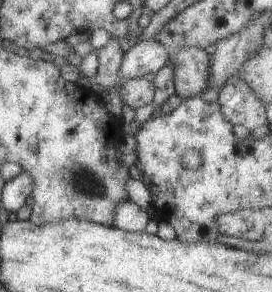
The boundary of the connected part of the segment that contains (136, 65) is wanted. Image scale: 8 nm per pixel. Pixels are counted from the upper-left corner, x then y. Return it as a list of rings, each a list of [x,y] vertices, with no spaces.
[[[154,39],[142,40],[122,53],[118,66],[118,75],[123,80],[142,78],[148,73],[155,73],[172,57],[170,48]]]

